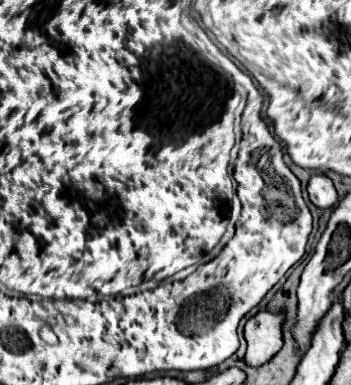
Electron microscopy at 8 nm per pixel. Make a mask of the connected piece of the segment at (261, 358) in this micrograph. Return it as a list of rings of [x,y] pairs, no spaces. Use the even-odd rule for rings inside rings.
[[[268,311],[256,313],[244,327],[244,339],[248,343],[246,365],[260,367],[268,363],[282,347],[282,315]]]

